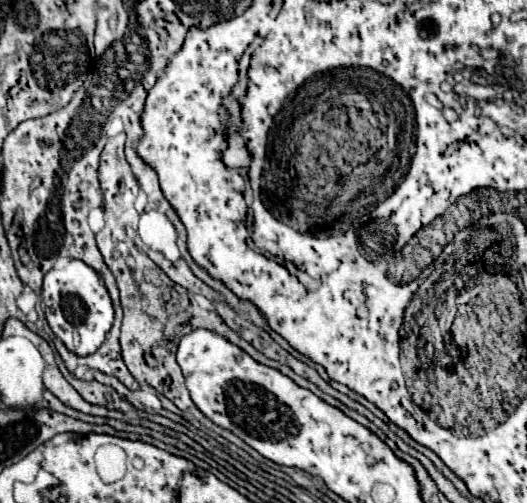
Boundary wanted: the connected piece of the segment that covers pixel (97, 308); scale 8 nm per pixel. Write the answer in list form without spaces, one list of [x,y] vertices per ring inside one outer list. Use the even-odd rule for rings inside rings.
[[[70,260],[66,268],[60,268],[60,270],[52,268],[44,276],[42,302],[46,304],[44,312],[52,332],[76,356],[94,354],[106,340],[106,334],[110,332],[114,322],[112,300],[108,296],[108,290],[102,278],[82,260]]]

